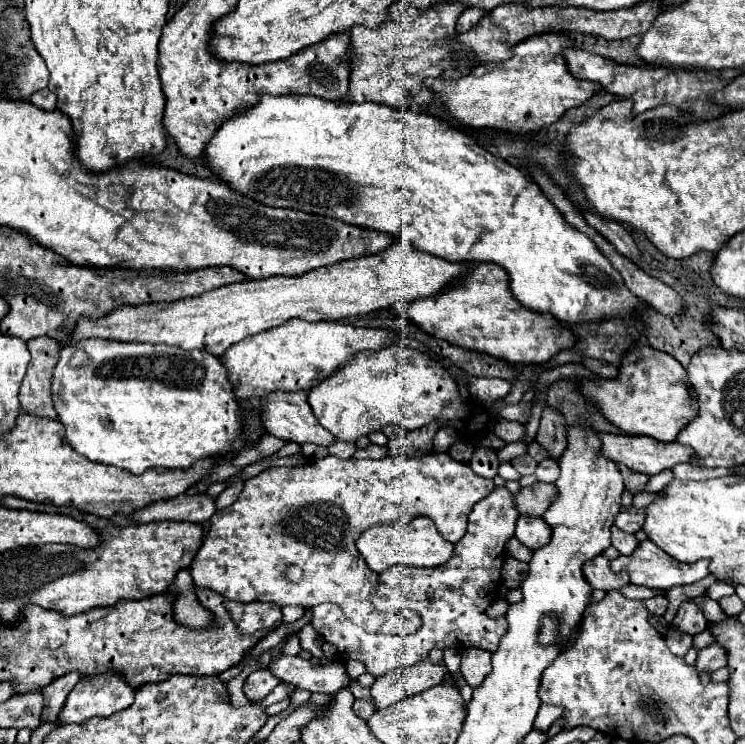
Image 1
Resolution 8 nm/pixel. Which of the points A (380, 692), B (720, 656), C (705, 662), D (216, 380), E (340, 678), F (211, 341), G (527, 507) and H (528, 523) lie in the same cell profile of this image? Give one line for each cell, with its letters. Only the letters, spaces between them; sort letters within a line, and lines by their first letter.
A
B C
D
E
F
G
H

